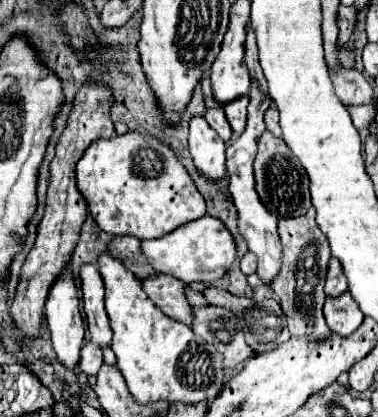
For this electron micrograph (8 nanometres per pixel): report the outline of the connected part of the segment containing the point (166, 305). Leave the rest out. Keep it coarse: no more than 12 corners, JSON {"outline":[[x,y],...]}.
{"outline":[[167,274],[141,282],[163,314],[191,326],[187,284]]}

